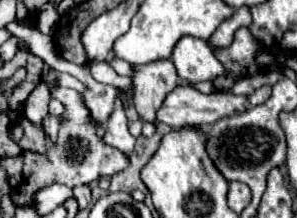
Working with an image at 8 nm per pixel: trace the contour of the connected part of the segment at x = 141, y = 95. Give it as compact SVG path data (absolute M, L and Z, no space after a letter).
M153 61L149 65L135 65L133 85L137 89L135 109L141 121L149 121L155 125L155 115L161 109L167 93L177 87L177 71L175 65L165 61Z

